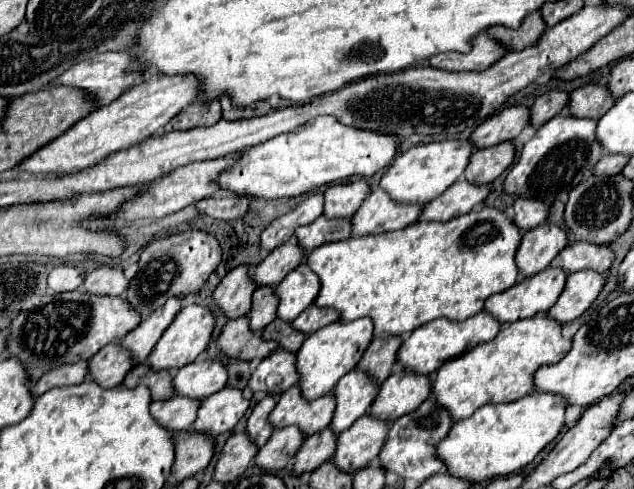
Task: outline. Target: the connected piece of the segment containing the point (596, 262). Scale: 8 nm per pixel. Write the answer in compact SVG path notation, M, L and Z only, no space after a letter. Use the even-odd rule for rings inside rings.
M575 241L567 245L553 261L551 267L563 267L567 273L581 269L607 271L615 259L615 251L609 245L595 245L589 241ZM581 263L581 265L575 265Z

